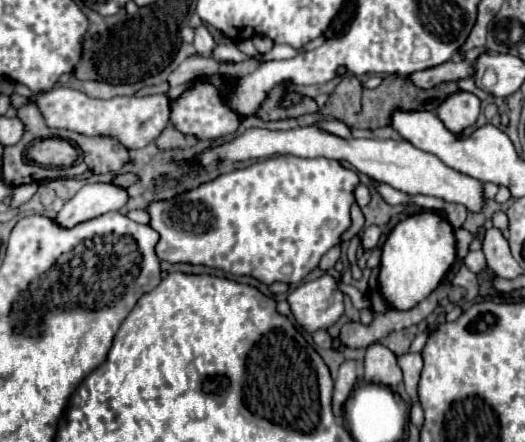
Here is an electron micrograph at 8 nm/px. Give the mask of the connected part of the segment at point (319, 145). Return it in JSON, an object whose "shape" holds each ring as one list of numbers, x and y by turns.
{"shape":[[297,127,289,131,267,131,267,129,249,129,241,137,231,143,225,143,215,149,203,151,195,161,199,167,209,167,219,161,245,161,257,157,271,157,275,153,287,153,297,157,327,157,337,161,349,161,359,173,369,175,379,183,387,183,409,195,433,195,445,201,461,203,469,211,479,213,483,207,483,185,481,181,453,171,441,159,431,153,425,153,413,147,407,141,391,141,391,139,341,139,337,135,325,133,319,127]]}

